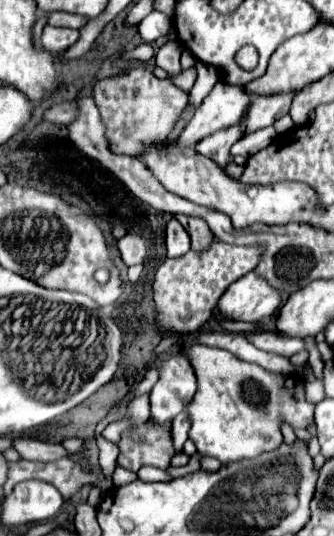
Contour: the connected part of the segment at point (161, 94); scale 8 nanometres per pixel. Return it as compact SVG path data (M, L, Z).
M144 67L96 83L94 101L108 127L112 151L136 157L148 151L156 141L170 137L176 121L184 115L184 111L190 105L187 93L174 87L168 79L158 79L152 71L146 71Z

